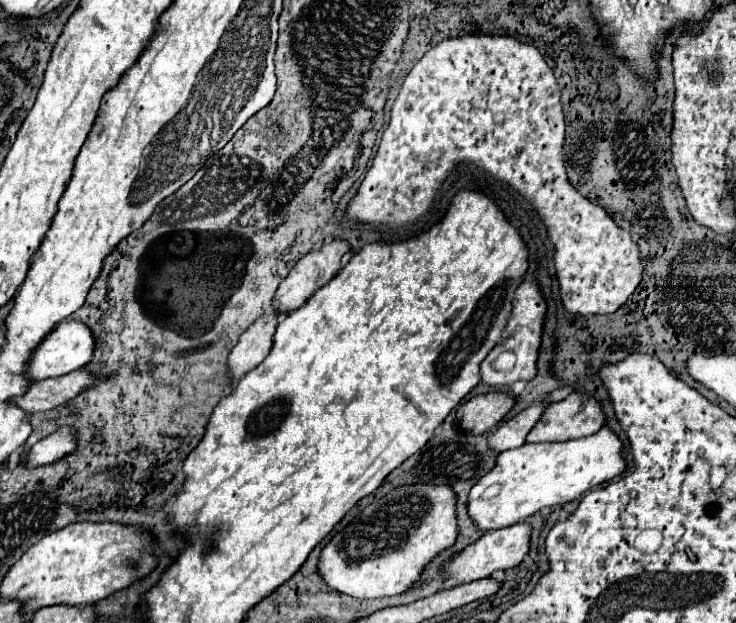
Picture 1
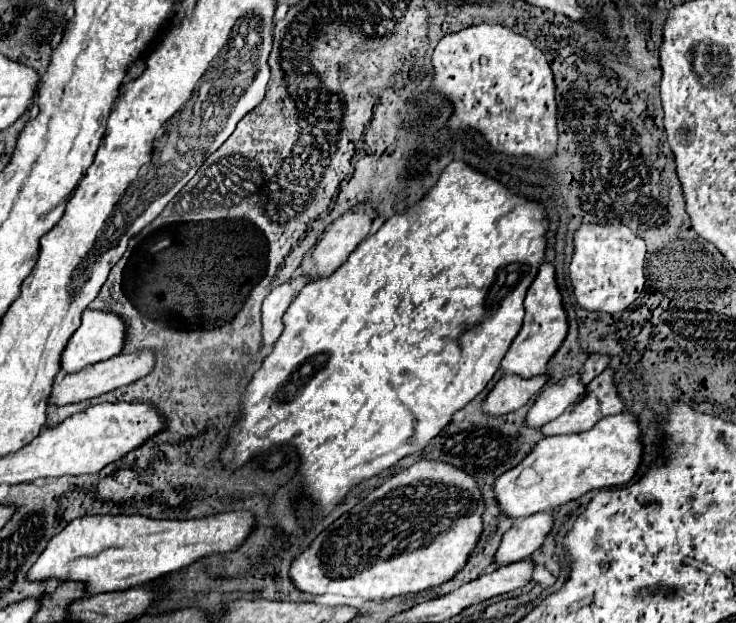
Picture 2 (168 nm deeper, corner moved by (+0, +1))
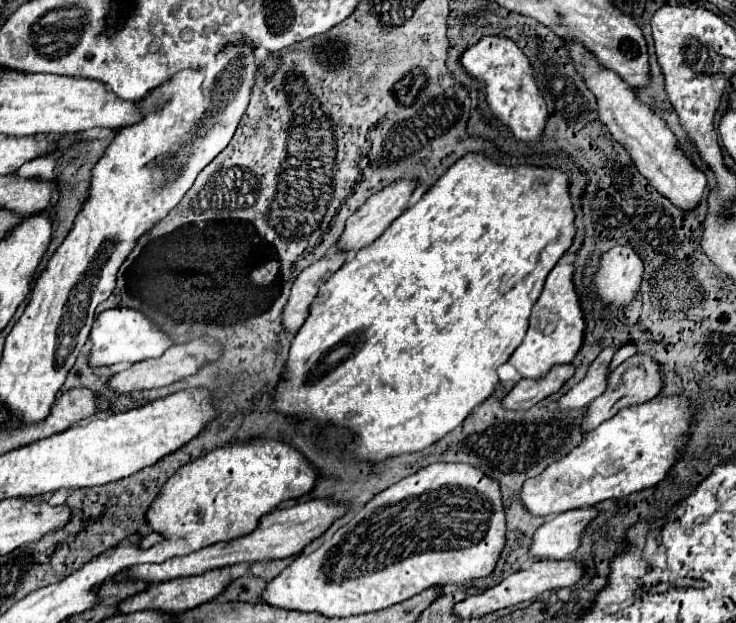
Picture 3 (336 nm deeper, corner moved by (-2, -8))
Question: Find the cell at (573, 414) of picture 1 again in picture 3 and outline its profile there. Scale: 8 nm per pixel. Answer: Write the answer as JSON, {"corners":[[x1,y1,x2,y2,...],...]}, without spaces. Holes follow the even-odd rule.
{"corners":[[634,355,630,359,626,359,620,367,616,367,610,377,608,377,608,387,606,391,588,405,588,411,586,411,586,417,582,419,582,431,592,431,596,429,602,421,614,417,620,409,624,407,632,407,632,405,640,405,640,403,646,403,650,399,654,399,658,395,662,387,662,377,660,377,660,369,658,369,658,363,652,361,652,357,648,355]]}

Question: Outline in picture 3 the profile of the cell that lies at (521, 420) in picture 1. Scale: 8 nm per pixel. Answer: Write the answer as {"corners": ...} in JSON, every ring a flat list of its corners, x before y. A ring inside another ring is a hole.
{"corners":[[618,347,612,349,604,349,588,367,586,377,576,383,568,393,564,393,558,401,556,401,556,409,558,411,570,411,570,409,582,409,586,405,590,405,598,395,602,395,602,391,606,389,606,379,608,379,608,363,612,359,612,355,616,353]]}

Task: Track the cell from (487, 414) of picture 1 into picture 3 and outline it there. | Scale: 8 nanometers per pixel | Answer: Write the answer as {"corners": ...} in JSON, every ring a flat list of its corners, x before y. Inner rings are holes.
{"corners":[[558,365,556,369,550,369,550,373,538,381,534,379,520,379,512,391,506,393,506,397,502,399,502,407,504,409,530,409,534,407,538,401,550,397,552,393,556,393,570,377,574,375,574,367,572,365]]}

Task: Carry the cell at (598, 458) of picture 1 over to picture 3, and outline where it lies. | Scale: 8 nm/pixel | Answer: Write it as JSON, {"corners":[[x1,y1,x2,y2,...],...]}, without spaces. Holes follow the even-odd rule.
{"corners":[[654,397,642,405,636,405,636,407,628,407,628,409,622,409,622,413,618,413,616,417,604,421,602,425,598,425,598,429,586,433,586,437,582,439,582,443,578,447,574,447,568,457,562,457,562,461,556,461,554,465,548,465,546,471,542,471,538,477,532,477,530,481,524,481,522,489,520,489,520,501,524,505,524,509,528,509,530,515,534,517,548,517,548,515,558,515,562,511,570,511,570,509,582,509,582,507,592,507,600,501,606,501,606,499,620,499,620,497,626,497,630,493,636,493,636,491,642,491,642,489,648,489,648,487,656,487,668,473,668,469,674,465,674,459,678,457,678,451,684,447,686,439,684,435,688,433,688,421,690,421,690,409,688,409,688,397]]}

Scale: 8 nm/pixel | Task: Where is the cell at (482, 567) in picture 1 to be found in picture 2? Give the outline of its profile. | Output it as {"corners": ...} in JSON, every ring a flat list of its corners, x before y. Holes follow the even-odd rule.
{"corners":[[538,512,528,518,518,520,502,538,502,544,496,552,496,564,506,566,518,560,528,558,532,552,536,552,542,544,548,532,552,530,552,514,550,512]]}

